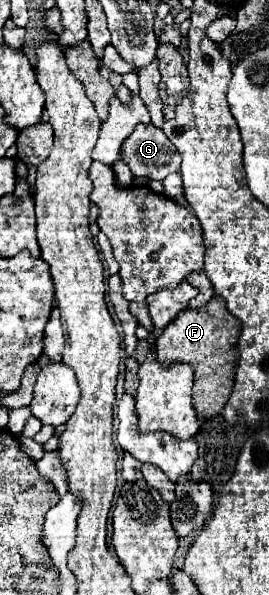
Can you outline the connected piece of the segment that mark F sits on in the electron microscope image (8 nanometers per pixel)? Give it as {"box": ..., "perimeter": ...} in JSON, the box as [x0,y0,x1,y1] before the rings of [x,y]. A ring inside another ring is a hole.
{"box":[155,296,239,418],"perimeter":[[[213,296],[205,308],[187,308],[181,312],[181,316],[177,316],[177,320],[173,320],[155,340],[155,354],[161,366],[187,362],[193,368],[193,408],[203,418],[219,416],[231,396],[239,330],[239,320],[235,320],[235,316],[225,308],[221,298]]]}

